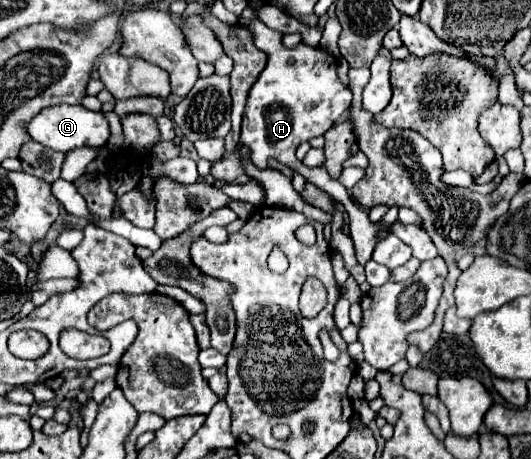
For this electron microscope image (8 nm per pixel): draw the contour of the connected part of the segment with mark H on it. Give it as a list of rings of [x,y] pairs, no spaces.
[[[238,19],[238,25],[246,27],[254,35],[254,45],[260,51],[264,51],[268,57],[264,71],[260,73],[258,81],[252,85],[248,95],[248,103],[242,119],[240,143],[252,151],[250,157],[256,167],[266,169],[266,159],[276,159],[288,165],[290,169],[294,169],[296,173],[300,173],[308,183],[324,189],[338,203],[342,203],[346,207],[346,213],[350,215],[350,237],[354,241],[356,259],[360,265],[366,265],[378,243],[376,235],[388,225],[382,221],[372,223],[368,213],[358,209],[350,201],[348,191],[338,181],[328,179],[326,169],[308,169],[294,157],[294,147],[308,141],[310,137],[324,135],[348,111],[352,93],[336,75],[336,59],[326,49],[310,47],[306,43],[300,43],[294,49],[284,47],[281,33],[268,29],[258,19],[254,21]]]

